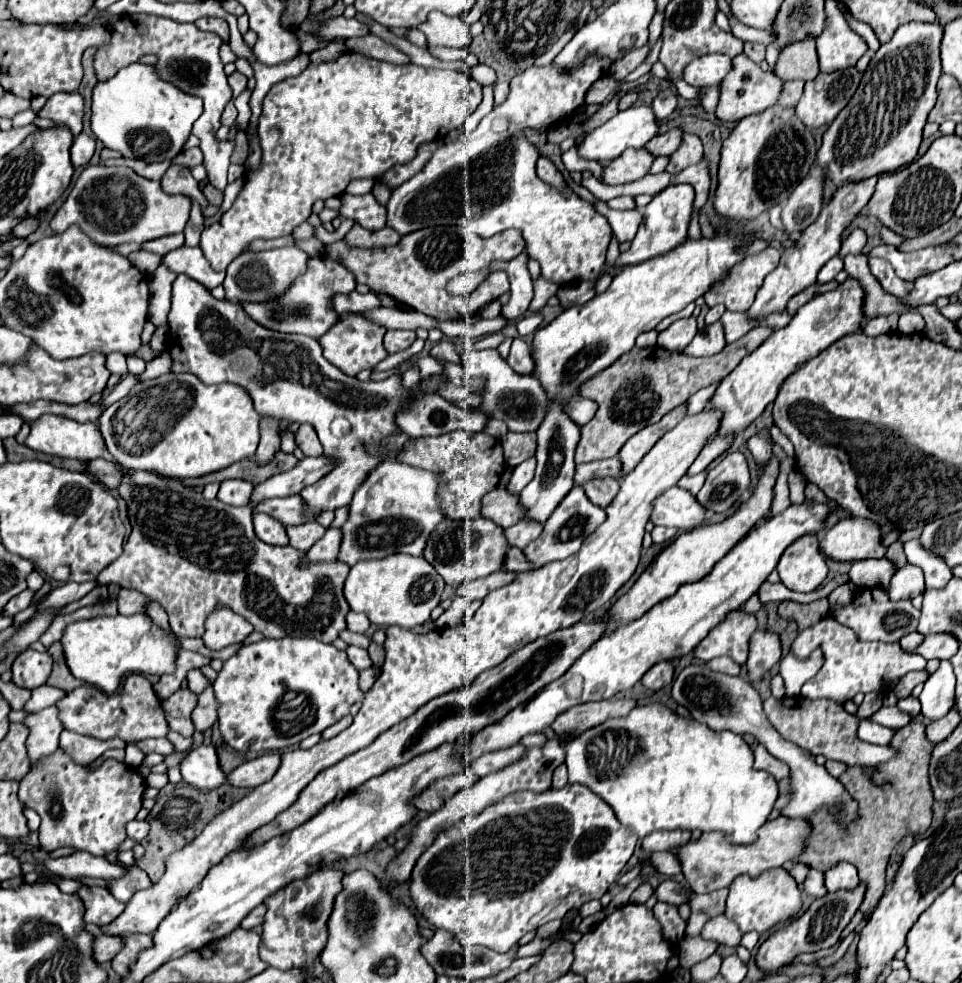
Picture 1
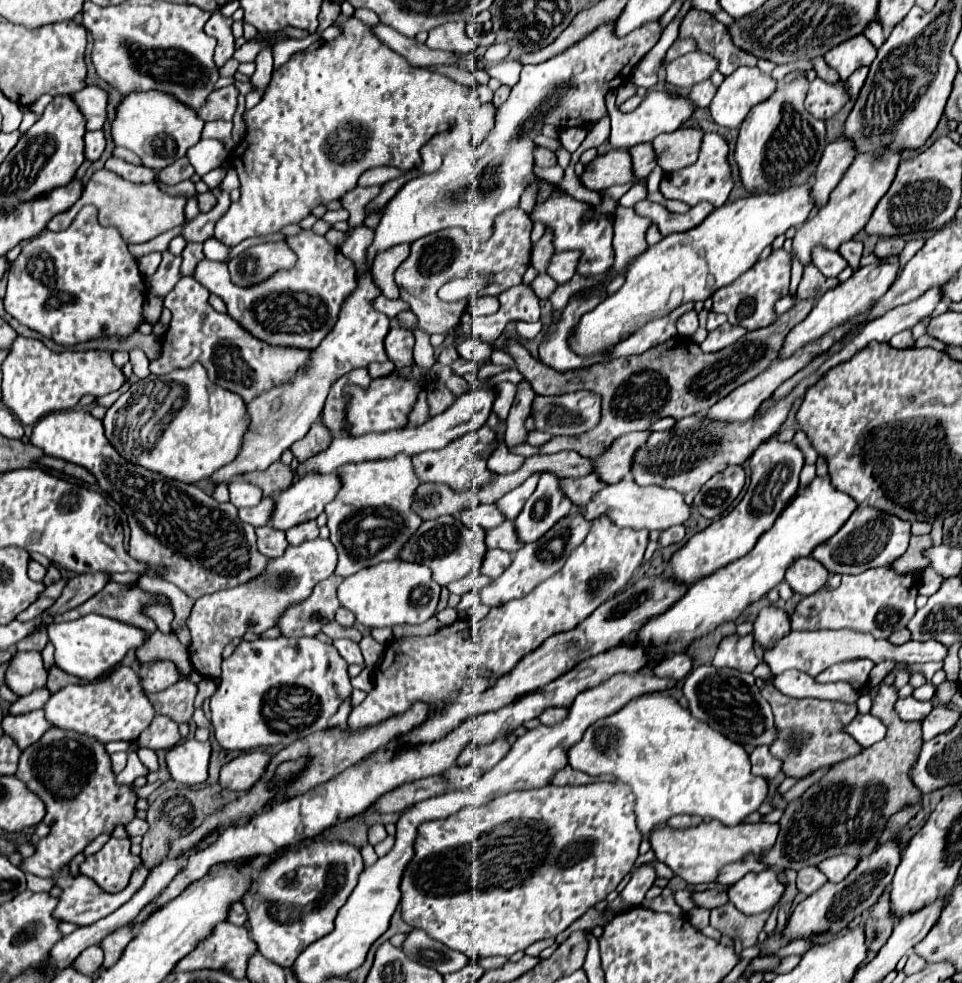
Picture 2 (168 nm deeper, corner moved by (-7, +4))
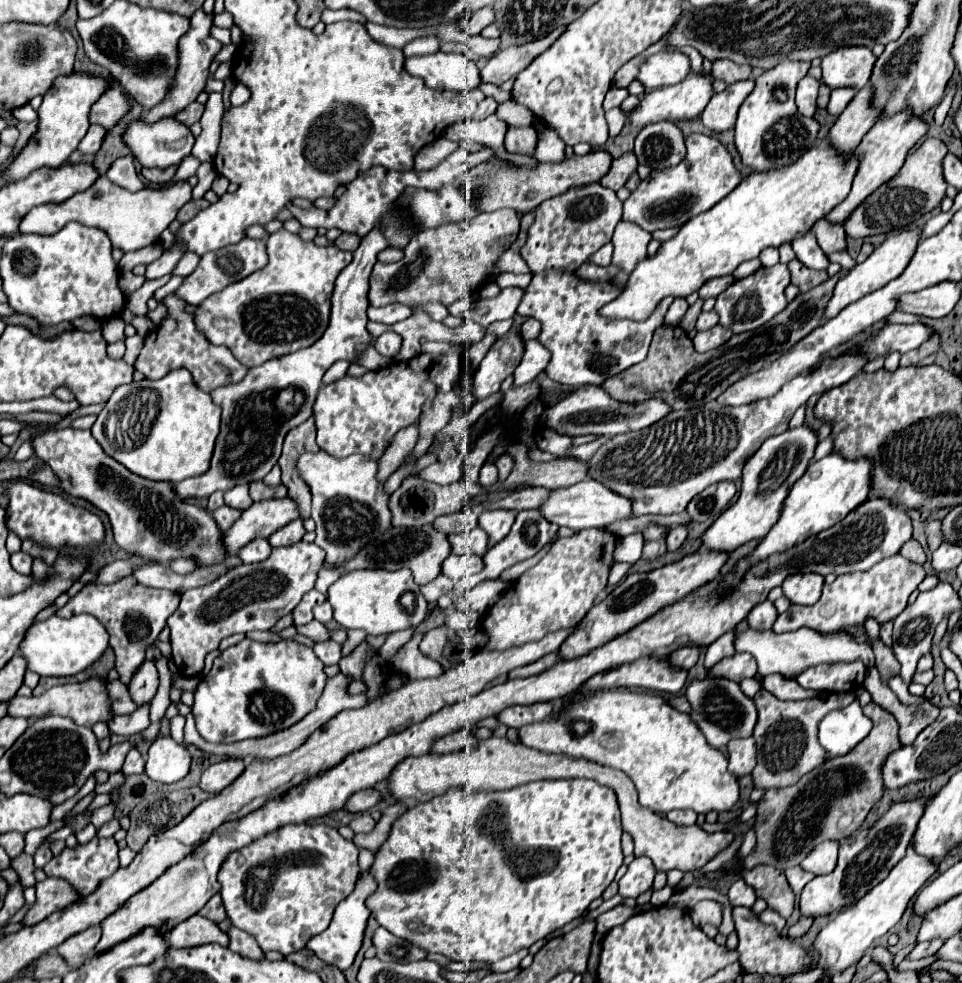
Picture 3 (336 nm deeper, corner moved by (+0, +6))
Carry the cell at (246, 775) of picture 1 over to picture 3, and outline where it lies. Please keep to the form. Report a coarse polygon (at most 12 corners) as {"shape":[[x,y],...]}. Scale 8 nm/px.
{"shape":[[222,760],[202,772],[198,786],[216,794],[230,786],[244,762]]}

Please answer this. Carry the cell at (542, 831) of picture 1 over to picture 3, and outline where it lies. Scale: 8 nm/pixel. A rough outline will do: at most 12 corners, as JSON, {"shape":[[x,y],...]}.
{"shape":[[594,780],[450,788],[376,850],[376,922],[494,964],[622,866]]}

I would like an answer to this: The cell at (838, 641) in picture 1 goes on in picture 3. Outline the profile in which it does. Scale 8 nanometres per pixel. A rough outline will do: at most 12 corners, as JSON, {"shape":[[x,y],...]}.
{"shape":[[864,662],[806,668],[796,682],[808,690],[856,692]]}

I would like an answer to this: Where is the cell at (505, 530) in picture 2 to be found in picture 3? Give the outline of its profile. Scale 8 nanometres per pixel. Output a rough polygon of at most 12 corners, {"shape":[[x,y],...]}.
{"shape":[[482,528],[448,536],[452,554],[484,554]]}

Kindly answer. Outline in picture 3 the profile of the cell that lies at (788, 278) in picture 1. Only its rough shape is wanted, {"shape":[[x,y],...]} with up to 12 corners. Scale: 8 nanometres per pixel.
{"shape":[[912,108],[862,138],[850,194],[826,216],[850,212],[902,168],[928,132]]}

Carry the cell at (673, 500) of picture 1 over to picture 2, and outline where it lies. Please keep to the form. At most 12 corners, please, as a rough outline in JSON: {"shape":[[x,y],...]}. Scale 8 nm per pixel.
{"shape":[[605,486],[583,516],[609,512],[621,528],[667,530],[691,506],[677,490],[639,486]]}

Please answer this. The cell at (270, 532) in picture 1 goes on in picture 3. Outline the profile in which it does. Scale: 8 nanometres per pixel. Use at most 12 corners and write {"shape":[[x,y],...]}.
{"shape":[[256,538],[240,548],[242,564],[264,562],[272,548],[268,540]]}

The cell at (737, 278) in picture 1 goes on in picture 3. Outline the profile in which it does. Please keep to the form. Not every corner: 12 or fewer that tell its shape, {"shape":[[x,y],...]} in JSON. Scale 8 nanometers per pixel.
{"shape":[[786,264],[760,268],[716,298],[720,324],[750,332],[786,308]]}

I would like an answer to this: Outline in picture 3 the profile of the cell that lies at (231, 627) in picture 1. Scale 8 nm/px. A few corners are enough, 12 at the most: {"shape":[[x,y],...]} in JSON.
{"shape":[[298,542],[184,592],[172,660],[200,674],[220,640],[270,630],[314,588],[322,548]]}

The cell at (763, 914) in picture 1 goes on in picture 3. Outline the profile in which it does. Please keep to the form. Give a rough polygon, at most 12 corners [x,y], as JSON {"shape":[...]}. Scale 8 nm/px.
{"shape":[[736,880],[730,888],[732,906],[750,904],[756,896],[744,880]]}

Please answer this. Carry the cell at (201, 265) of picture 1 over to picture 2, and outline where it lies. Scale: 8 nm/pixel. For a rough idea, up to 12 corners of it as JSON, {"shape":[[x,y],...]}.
{"shape":[[313,230],[297,264],[259,286],[207,258],[193,278],[275,346],[317,348],[357,288],[355,266]]}

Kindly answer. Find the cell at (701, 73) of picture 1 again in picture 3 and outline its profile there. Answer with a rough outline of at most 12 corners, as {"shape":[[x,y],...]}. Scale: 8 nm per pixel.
{"shape":[[660,50],[636,80],[646,90],[670,86],[690,72],[686,54]]}

